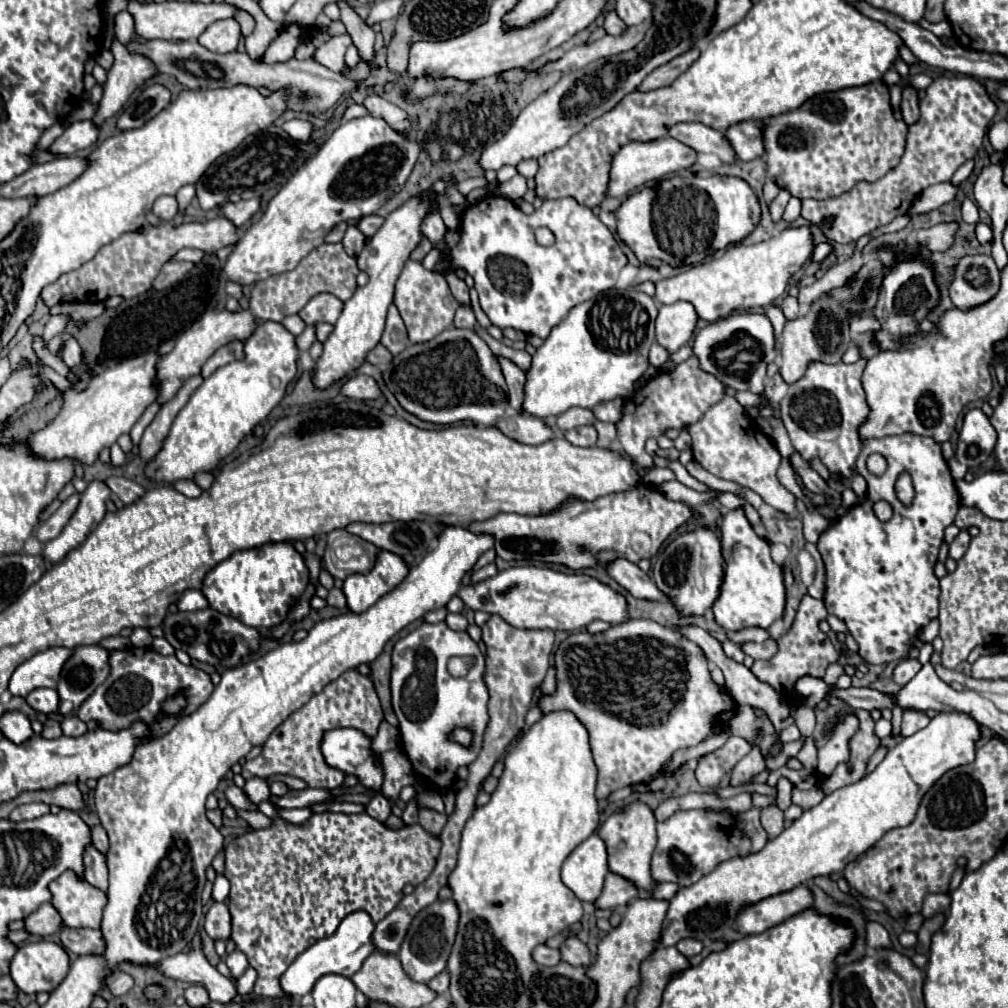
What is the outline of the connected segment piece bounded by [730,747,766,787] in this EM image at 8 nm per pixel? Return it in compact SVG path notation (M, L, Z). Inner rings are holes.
M754 747L734 769L730 775L730 785L732 787L742 787L746 783L750 783L758 773L762 773L766 769L766 759L764 755Z

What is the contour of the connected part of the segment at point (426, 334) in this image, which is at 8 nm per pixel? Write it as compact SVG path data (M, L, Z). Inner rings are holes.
M412 259L406 261L406 265L398 277L394 305L398 307L398 311L406 323L410 343L432 341L438 333L450 329L452 321L454 321L454 313L458 309L458 303L454 301L448 285L446 285L446 279L438 273L424 269L420 261L412 261Z

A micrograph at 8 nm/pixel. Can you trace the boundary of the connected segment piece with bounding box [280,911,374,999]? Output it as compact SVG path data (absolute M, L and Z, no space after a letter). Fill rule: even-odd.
M356 911L356 913L350 913L338 927L338 931L332 935L332 937L326 937L322 941L316 941L314 945L310 945L304 953L300 953L294 963L286 969L286 973L280 977L280 989L284 991L284 997L286 999L298 999L298 997L304 997L312 991L314 983L324 977L324 975L330 975L330 973L336 973L336 975L344 975L344 977L352 977L362 961L374 953L374 945L370 941L370 933L374 929L374 923L370 919L368 913L364 911Z

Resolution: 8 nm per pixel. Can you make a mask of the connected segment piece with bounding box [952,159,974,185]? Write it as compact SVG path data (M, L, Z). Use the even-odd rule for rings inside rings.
M974 159L966 161L966 163L964 163L964 165L962 165L962 167L960 167L956 173L954 173L952 183L954 183L954 185L960 185L960 183L962 183L962 181L964 181L964 179L966 179L966 177L972 173L972 171L974 171Z

